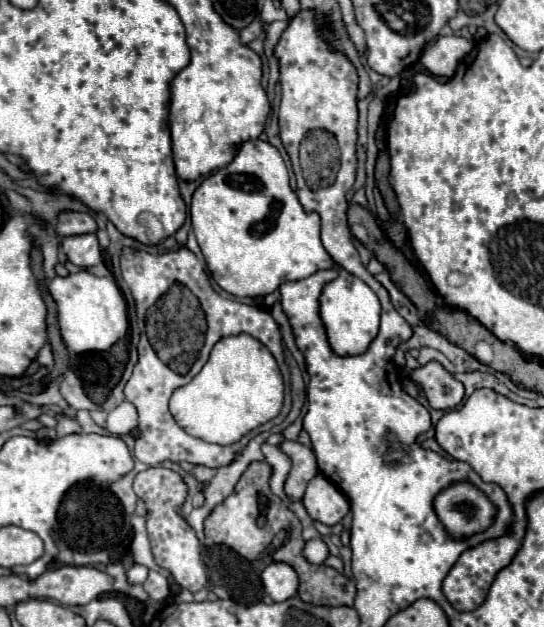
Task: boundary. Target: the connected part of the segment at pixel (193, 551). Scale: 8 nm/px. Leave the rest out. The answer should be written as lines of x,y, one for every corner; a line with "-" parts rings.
159,466
159,468
149,468
145,472
139,472
135,476
133,490
147,506
147,532
149,532
149,542
153,548
155,562
161,568
169,570
181,588
187,588
189,592
199,592
207,584
205,566
199,554
201,544
199,538
195,536
195,530
187,524
187,520
179,512
179,508
183,506
189,494
187,480
179,472

